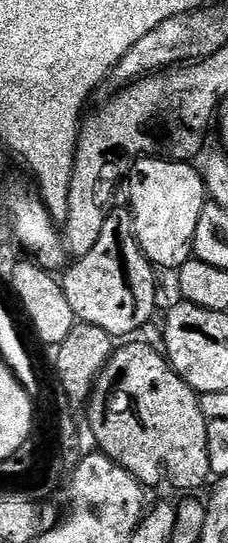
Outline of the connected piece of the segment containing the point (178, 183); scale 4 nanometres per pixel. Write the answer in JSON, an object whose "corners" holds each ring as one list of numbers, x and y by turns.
{"corners":[[169,157,154,158,139,158,129,168,128,207,133,214,136,237,146,260,155,268,167,267,170,273,174,273,193,256,196,224,200,222,208,194,203,173,197,166]]}

